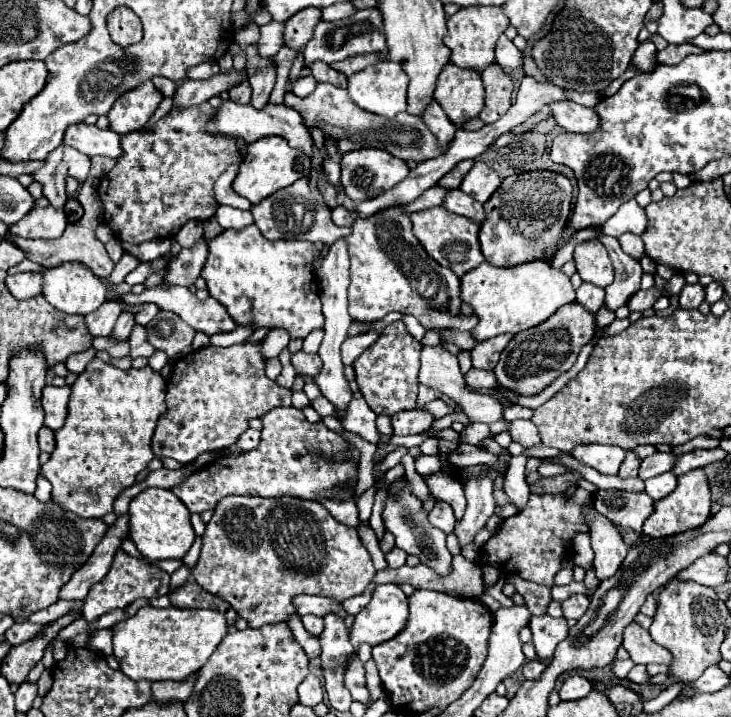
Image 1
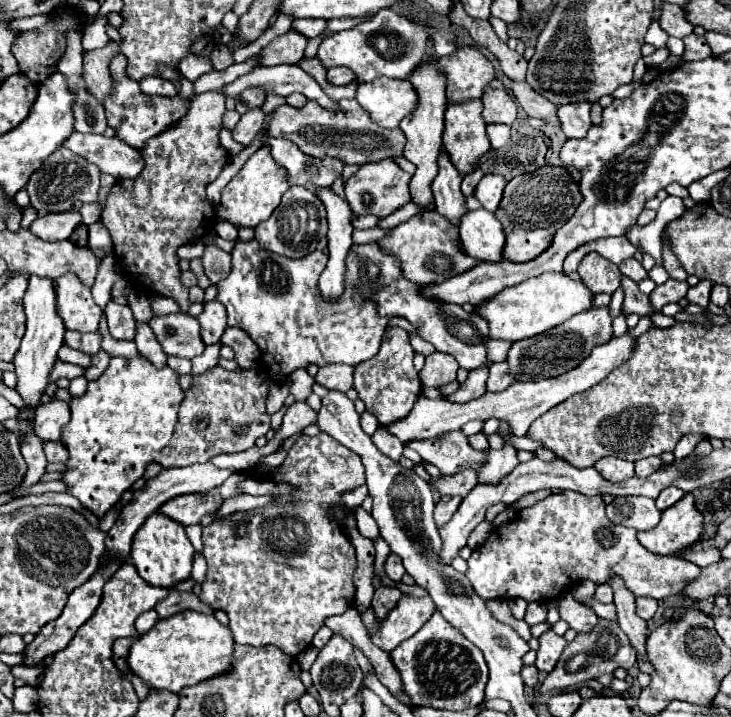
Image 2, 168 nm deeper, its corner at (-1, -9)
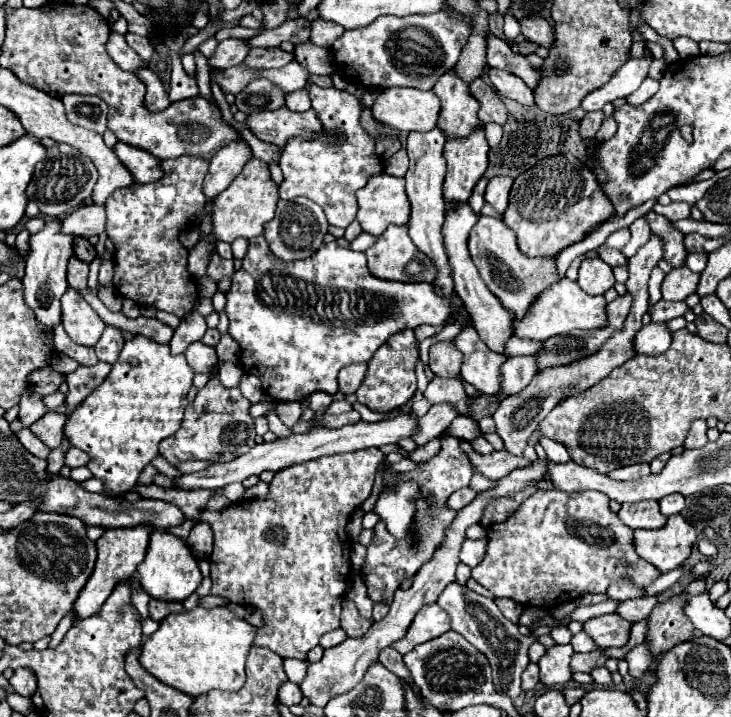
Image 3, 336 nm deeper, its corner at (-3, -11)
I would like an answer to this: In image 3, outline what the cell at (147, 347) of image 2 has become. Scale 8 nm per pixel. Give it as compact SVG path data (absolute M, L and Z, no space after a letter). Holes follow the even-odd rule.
M84 290L82 296L92 304L92 308L100 314L100 318L102 318L106 324L114 324L114 326L118 326L118 328L124 328L124 330L130 332L130 334L142 334L142 336L146 336L146 338L150 338L150 340L154 340L154 342L158 342L158 344L170 344L170 338L172 338L174 330L172 330L170 326L162 324L160 320L156 320L156 318L146 318L146 316L138 316L136 320L130 320L130 318L126 318L122 312L116 312L116 314L110 312L110 310L100 302L100 298L96 296L96 292Z

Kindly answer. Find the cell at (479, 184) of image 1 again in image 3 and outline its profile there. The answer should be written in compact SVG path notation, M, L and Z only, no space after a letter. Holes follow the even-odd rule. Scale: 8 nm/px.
M494 176L488 186L486 186L486 202L490 206L494 206L500 214L506 210L508 206L508 192L510 192L510 186L512 186L512 178L508 176Z

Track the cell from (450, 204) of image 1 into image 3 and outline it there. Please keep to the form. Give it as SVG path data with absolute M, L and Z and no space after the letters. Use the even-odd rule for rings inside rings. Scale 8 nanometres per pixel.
M480 216L476 226L470 232L468 248L470 248L470 256L472 256L480 276L486 282L486 286L490 288L490 292L494 296L498 296L498 300L516 318L524 316L524 312L528 310L532 300L542 290L546 290L550 284L560 280L556 276L556 264L552 258L528 258L528 256L520 254L520 250L516 246L514 232L500 218Z

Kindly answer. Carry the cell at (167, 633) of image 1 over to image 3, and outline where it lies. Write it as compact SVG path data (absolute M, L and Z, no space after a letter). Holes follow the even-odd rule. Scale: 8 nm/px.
M194 608L160 622L160 628L142 646L140 664L154 678L192 698L210 690L236 692L246 680L244 664L254 636L256 628L226 608Z

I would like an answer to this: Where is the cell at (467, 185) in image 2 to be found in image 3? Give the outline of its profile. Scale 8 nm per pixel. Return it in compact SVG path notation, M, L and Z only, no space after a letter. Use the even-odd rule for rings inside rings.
M480 178L478 184L476 184L474 190L472 190L470 200L468 200L468 204L472 206L472 210L474 210L476 214L480 214L480 208L484 206L484 188L486 188L486 184L488 184L488 178Z

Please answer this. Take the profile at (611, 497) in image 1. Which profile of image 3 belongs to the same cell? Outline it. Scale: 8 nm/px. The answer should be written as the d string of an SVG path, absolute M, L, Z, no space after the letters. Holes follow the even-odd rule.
M644 500L644 502L636 502L636 504L622 504L618 518L632 530L636 530L636 528L654 530L654 528L662 528L666 524L666 516L660 514L658 502L654 502L654 500Z

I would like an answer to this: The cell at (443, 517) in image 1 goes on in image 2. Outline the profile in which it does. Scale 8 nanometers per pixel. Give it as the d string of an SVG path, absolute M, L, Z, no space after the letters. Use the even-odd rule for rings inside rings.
M442 496L440 502L436 504L436 510L434 510L434 520L438 526L444 526L446 520L452 518L452 514L458 510L462 498L458 496Z

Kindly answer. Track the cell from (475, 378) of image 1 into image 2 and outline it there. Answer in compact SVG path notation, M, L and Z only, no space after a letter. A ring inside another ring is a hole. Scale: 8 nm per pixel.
M498 362L498 364L490 364L490 376L488 376L488 390L490 392L502 392L506 390L510 384L514 384L514 374L510 372L508 362Z

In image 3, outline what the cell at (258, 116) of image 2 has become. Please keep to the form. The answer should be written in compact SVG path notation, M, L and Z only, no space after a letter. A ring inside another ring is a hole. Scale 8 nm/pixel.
M236 138L220 148L210 162L208 176L204 180L206 198L216 198L222 190L226 190L234 178L240 176L246 162L252 158L252 148L246 140Z

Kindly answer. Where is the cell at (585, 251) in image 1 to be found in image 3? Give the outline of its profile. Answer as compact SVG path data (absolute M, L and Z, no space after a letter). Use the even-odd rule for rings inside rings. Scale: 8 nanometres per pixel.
M586 258L578 272L578 284L586 294L604 294L614 286L612 266L602 258Z

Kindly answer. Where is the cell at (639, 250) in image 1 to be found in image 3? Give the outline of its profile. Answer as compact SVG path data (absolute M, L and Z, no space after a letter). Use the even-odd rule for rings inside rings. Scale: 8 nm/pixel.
M620 228L620 230L616 230L614 234L608 236L608 240L604 242L604 246L622 250L622 248L628 244L628 240L630 240L630 230L628 230L628 228Z

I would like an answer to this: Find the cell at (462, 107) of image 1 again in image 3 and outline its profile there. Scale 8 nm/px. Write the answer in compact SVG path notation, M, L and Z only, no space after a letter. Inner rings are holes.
M484 126L476 128L472 136L464 140L446 140L444 158L448 162L448 172L444 180L444 200L446 202L466 202L474 184L482 178L488 168L488 142L484 136Z

